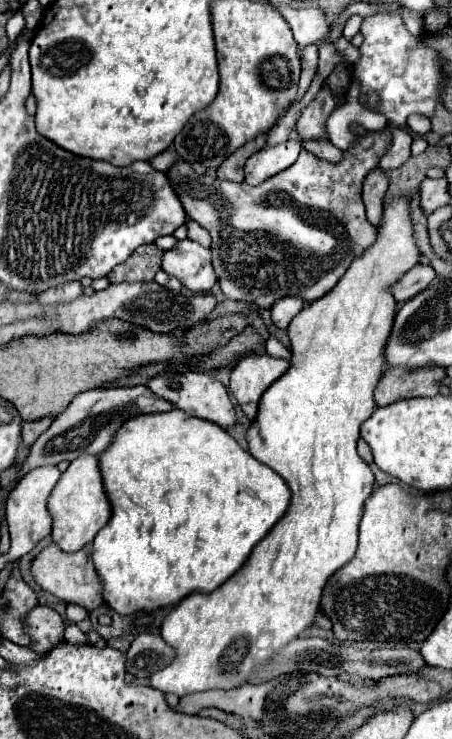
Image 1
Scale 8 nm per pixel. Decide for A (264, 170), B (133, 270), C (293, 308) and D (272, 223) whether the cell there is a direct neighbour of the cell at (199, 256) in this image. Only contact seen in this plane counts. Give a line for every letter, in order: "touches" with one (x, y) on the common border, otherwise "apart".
A: apart
B: touches (161, 260)
C: apart
D: touches (212, 265)

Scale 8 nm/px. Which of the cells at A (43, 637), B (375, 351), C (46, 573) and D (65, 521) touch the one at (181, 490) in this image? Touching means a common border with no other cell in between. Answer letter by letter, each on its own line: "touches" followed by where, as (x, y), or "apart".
A: apart
B: touches (261, 538)
C: touches (97, 574)
D: touches (106, 496)

